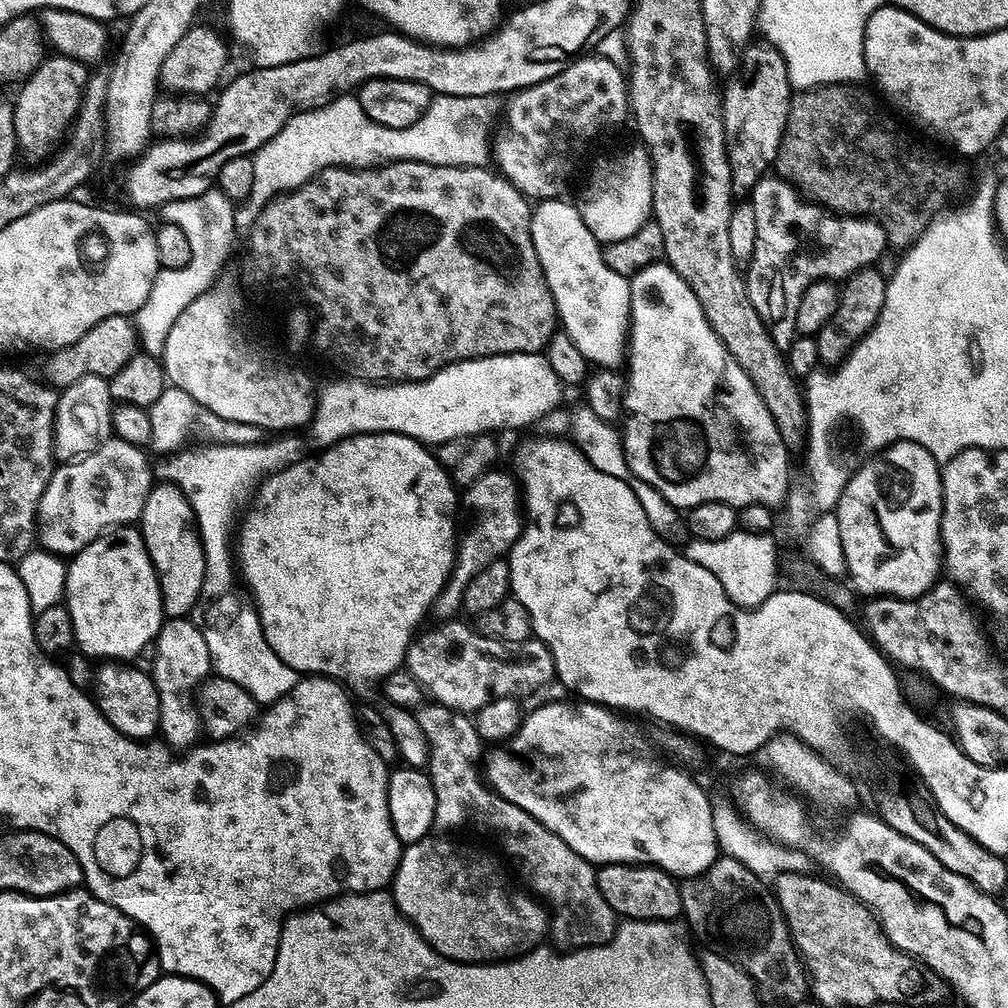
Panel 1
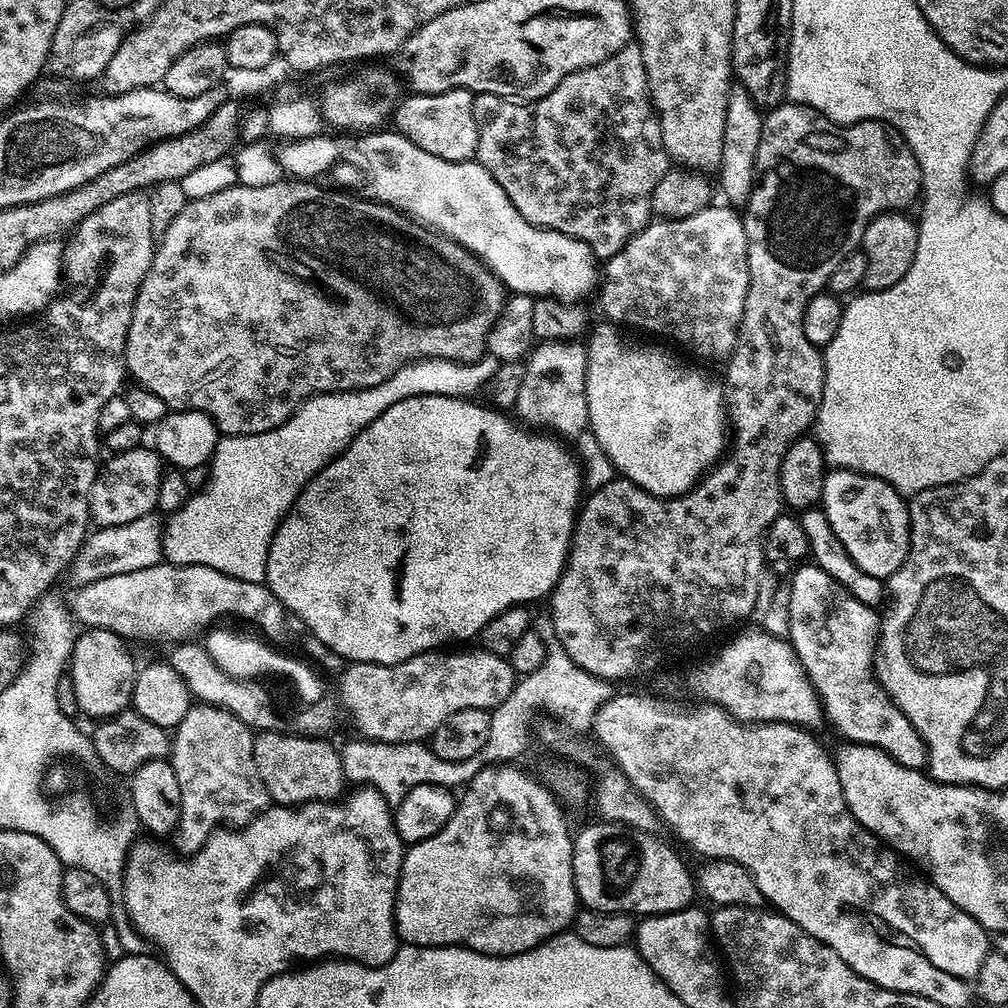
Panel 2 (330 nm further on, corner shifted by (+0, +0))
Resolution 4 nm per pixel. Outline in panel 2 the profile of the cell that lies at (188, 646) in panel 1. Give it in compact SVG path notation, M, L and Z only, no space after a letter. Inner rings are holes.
M193 703L186 718L182 718L182 722L171 737L170 759L174 766L174 774L178 774L180 791L180 823L178 835L175 837L177 838L175 847L181 853L196 852L221 826L243 826L269 807L268 791L262 778L258 778L258 766L254 766L253 729L248 728L238 718L234 718L230 710L214 704Z

